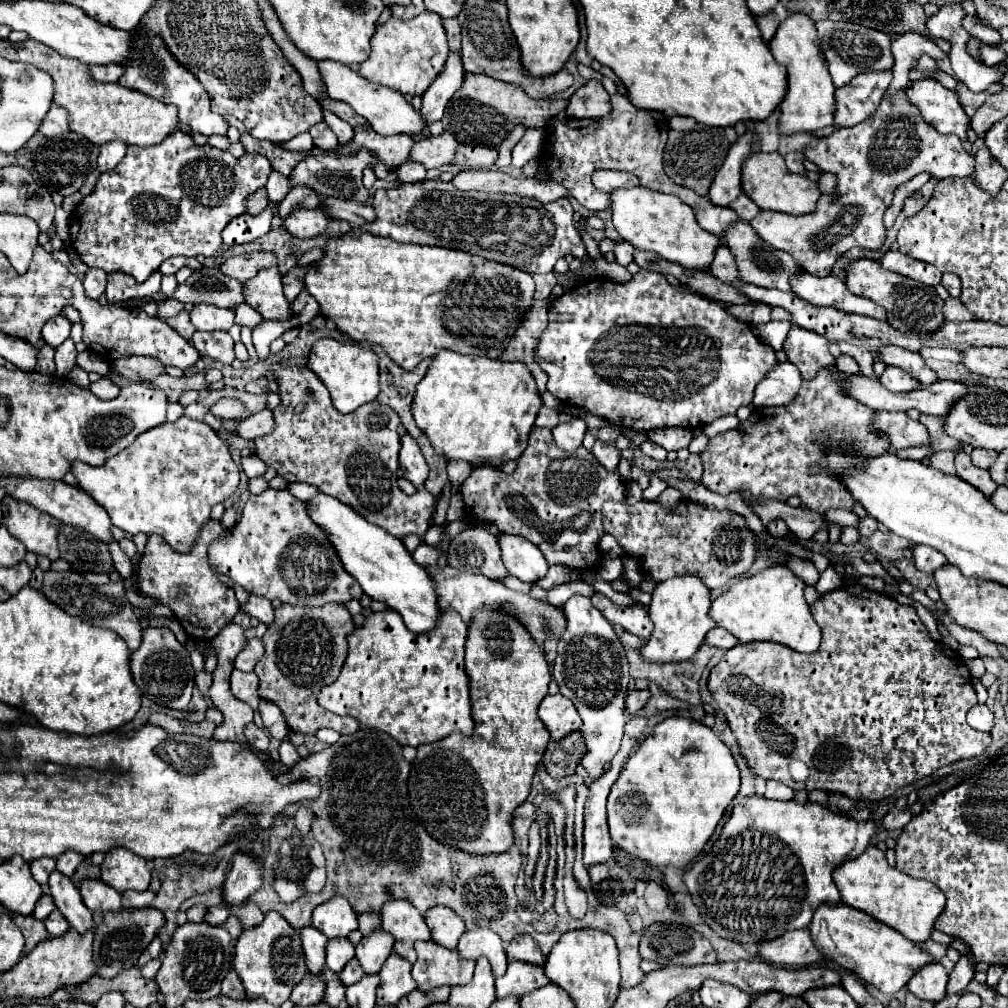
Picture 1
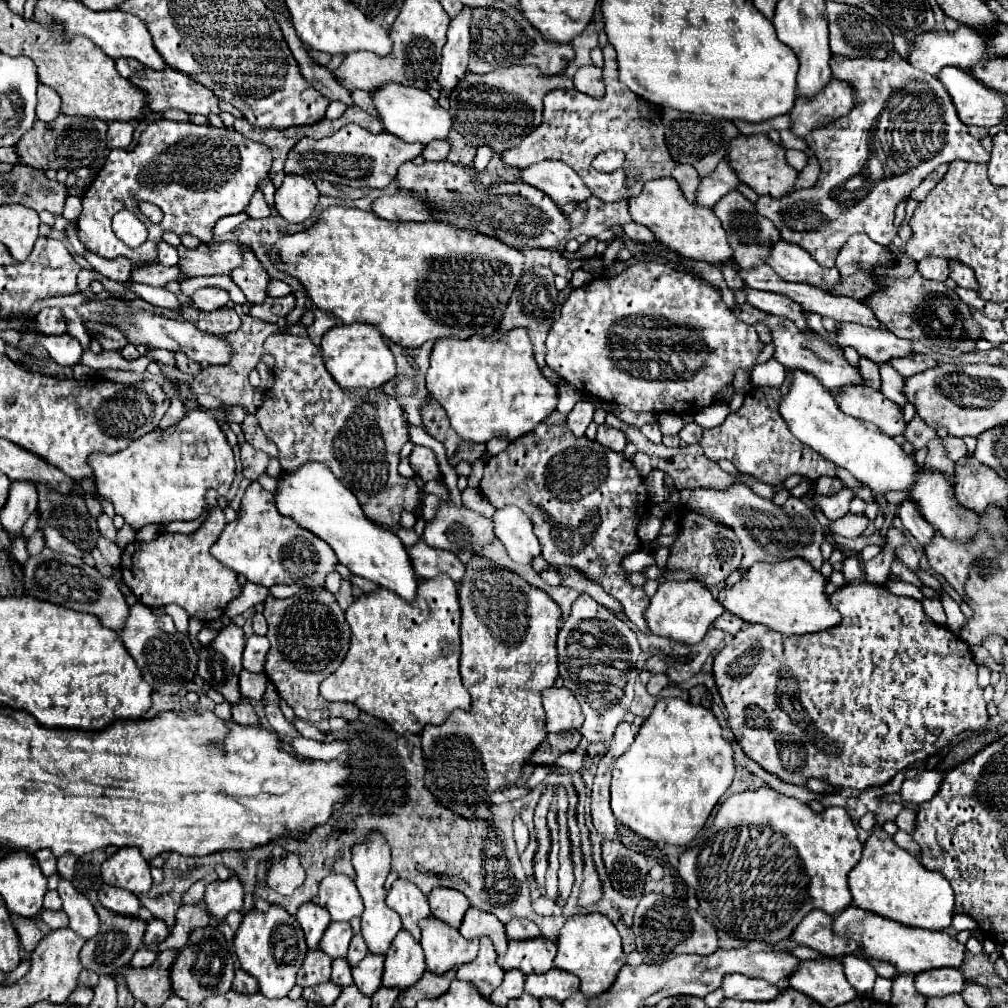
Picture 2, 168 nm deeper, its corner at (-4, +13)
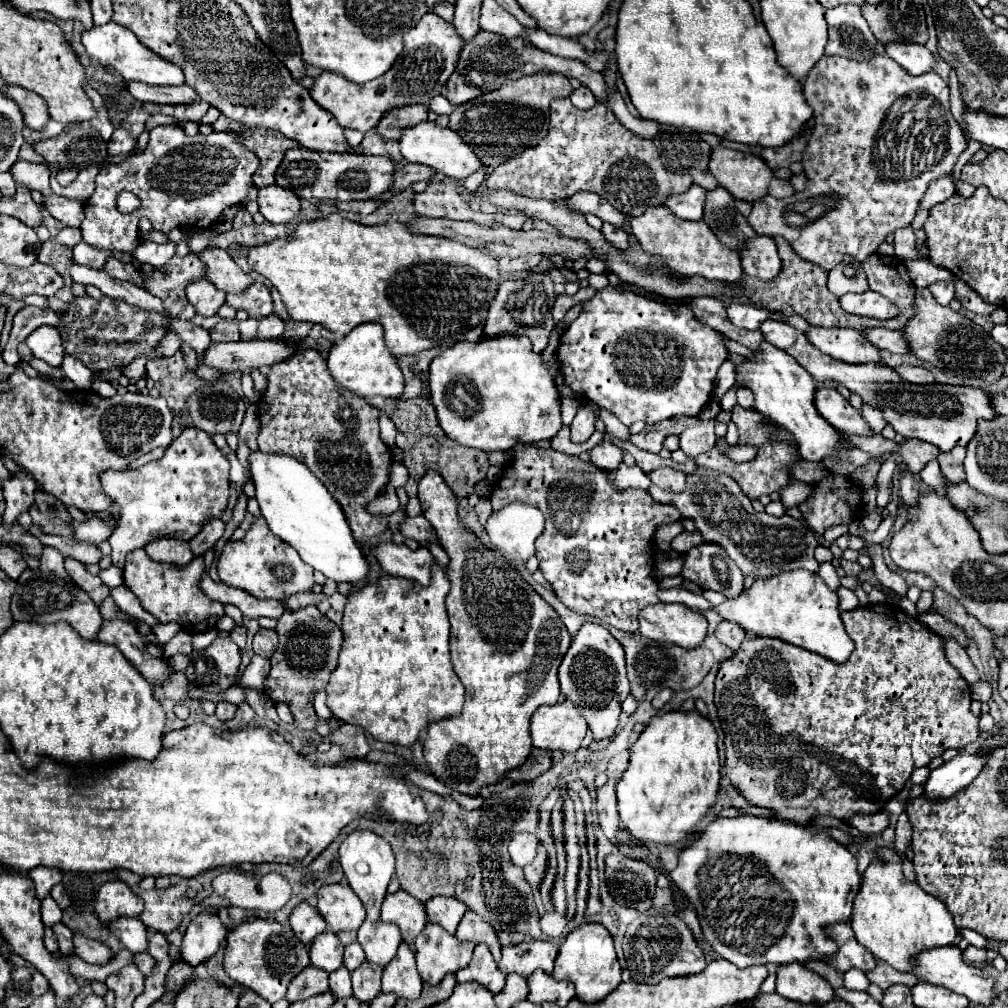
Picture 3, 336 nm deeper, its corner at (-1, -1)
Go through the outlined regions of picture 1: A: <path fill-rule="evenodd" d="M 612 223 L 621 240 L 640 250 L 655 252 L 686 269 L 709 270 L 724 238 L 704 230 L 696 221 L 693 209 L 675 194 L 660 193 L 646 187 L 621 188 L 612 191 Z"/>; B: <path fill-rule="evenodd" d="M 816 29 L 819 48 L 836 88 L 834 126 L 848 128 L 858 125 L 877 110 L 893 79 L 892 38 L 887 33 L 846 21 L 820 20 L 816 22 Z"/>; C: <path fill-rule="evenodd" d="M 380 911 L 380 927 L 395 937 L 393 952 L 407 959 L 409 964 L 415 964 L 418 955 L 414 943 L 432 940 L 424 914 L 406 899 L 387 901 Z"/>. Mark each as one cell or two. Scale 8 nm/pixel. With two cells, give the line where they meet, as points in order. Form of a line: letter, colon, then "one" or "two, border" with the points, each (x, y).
A: one
B: two, border (891, 70), (863, 71), (847, 84), (836, 88)
C: one

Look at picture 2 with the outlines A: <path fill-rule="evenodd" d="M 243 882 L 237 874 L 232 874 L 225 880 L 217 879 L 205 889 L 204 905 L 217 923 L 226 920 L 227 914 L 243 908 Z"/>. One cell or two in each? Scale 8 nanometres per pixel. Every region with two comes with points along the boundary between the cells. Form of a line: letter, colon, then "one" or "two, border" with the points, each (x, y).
A: one

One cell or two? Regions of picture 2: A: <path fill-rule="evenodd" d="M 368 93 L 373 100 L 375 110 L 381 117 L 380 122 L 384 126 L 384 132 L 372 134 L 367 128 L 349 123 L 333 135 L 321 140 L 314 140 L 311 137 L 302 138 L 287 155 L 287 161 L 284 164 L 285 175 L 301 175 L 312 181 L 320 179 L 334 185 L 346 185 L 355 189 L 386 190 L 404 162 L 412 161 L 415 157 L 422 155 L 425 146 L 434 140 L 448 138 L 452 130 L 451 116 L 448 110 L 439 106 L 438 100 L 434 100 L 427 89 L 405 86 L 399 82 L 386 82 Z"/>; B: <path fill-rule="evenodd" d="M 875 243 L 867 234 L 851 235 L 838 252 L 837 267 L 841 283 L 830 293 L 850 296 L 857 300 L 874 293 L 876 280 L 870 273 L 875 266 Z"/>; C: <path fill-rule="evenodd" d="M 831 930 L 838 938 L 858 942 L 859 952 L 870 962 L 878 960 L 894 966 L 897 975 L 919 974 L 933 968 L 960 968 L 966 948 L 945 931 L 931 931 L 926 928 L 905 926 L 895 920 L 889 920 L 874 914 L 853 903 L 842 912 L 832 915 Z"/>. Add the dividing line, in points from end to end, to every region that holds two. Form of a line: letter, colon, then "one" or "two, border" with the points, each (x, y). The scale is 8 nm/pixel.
A: two, border (384, 131), (389, 131), (404, 141), (419, 141), (426, 144)
B: one
C: one

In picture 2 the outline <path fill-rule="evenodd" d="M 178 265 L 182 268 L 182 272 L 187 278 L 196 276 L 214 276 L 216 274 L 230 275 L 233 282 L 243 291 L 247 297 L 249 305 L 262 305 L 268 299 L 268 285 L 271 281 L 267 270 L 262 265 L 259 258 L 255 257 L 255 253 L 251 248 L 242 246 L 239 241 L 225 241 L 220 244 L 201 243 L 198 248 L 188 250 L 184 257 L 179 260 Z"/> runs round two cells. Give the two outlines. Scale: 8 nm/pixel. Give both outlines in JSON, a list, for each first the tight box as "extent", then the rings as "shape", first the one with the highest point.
[{"extent":[178,241,244,279],"shape":[[[225,241],[220,244],[201,243],[194,250],[187,249],[178,265],[190,279],[196,276],[230,275],[244,262],[242,247],[239,241]]]},{"extent":[230,247,271,305],"shape":[[[242,247],[244,262],[230,274],[233,282],[243,291],[249,305],[262,305],[268,299],[268,285],[271,281],[267,270],[249,247]]]}]

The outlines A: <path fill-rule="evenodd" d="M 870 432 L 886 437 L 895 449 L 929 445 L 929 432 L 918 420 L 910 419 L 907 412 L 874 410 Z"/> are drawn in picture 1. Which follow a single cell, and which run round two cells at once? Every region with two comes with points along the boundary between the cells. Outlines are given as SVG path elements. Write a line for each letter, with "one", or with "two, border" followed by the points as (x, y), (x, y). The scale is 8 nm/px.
A: one

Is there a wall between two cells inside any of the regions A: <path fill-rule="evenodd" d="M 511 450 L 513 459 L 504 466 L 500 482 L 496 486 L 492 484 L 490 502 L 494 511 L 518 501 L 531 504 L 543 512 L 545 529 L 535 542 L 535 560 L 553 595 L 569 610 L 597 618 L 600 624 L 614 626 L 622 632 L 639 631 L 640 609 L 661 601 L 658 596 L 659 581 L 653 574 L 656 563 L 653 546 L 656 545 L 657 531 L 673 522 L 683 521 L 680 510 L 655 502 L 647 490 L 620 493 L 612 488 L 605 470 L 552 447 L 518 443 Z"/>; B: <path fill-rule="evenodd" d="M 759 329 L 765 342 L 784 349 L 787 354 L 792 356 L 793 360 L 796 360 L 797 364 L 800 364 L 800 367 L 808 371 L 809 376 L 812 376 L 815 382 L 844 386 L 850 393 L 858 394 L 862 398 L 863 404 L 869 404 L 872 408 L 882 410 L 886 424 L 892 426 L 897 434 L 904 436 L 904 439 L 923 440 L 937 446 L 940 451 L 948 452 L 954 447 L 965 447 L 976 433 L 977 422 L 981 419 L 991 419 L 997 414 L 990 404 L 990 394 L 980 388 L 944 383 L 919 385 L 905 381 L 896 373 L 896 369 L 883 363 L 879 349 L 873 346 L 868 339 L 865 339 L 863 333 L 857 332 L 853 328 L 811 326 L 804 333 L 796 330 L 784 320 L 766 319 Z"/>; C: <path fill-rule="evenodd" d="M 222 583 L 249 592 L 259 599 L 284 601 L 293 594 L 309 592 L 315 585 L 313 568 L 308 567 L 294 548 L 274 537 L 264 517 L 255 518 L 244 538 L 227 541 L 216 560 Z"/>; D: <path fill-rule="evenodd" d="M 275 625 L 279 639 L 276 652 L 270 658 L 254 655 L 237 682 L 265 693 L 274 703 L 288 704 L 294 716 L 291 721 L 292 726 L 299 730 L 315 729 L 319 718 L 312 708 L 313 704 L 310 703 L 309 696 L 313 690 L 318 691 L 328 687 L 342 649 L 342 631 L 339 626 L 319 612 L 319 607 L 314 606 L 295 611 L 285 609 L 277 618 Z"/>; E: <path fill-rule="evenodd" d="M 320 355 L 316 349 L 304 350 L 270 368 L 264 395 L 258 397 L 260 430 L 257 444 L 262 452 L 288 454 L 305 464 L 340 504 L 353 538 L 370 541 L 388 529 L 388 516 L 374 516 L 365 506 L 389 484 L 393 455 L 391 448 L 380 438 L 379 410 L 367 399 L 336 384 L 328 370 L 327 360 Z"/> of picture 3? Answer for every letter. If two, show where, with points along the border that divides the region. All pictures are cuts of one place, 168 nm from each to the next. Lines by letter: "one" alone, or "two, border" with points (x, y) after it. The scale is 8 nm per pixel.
A: one
B: two, border (805, 333), (811, 343), (836, 359), (849, 363), (869, 360), (882, 363)
C: one
D: two, border (269, 658), (270, 669), (263, 682), (264, 692)
E: one

